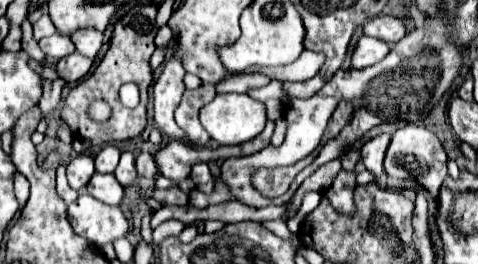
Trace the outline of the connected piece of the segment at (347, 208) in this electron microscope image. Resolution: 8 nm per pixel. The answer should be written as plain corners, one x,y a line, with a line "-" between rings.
341,170
335,178
335,182
323,192
323,196
331,202
331,206
339,212
339,214
347,214
347,216
355,216
355,200
353,200
353,192
357,186
355,180
357,172
347,172

